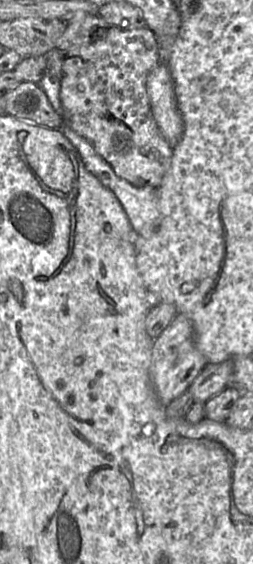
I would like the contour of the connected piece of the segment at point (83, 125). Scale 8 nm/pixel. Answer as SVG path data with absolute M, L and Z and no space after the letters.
M112 27L107 34L101 39L85 44L76 48L72 48L64 52L62 62L62 76L60 80L59 99L61 103L61 114L64 117L64 126L68 126L73 132L87 139L105 161L107 161L116 175L127 180L130 184L136 187L156 187L158 188L170 168L173 156L173 147L163 137L159 130L150 107L150 99L148 96L146 81L148 74L161 62L158 39L156 34L149 28L142 29L121 29Z

